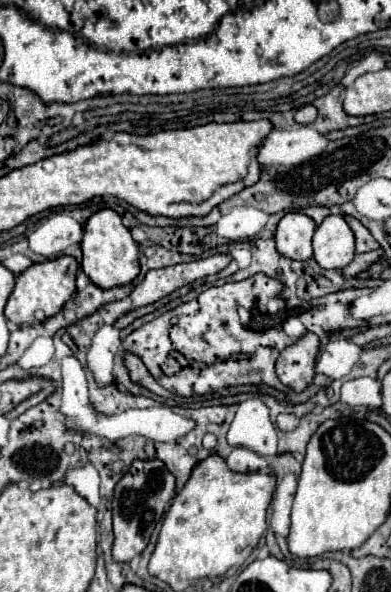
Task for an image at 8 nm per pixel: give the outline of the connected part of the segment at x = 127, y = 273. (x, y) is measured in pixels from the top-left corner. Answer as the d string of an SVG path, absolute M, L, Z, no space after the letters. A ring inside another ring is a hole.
M99 210L87 220L85 236L81 240L81 250L83 250L83 260L81 260L83 272L95 286L103 290L125 286L133 282L139 274L139 244L131 238L129 228L123 226L121 216L113 210Z

